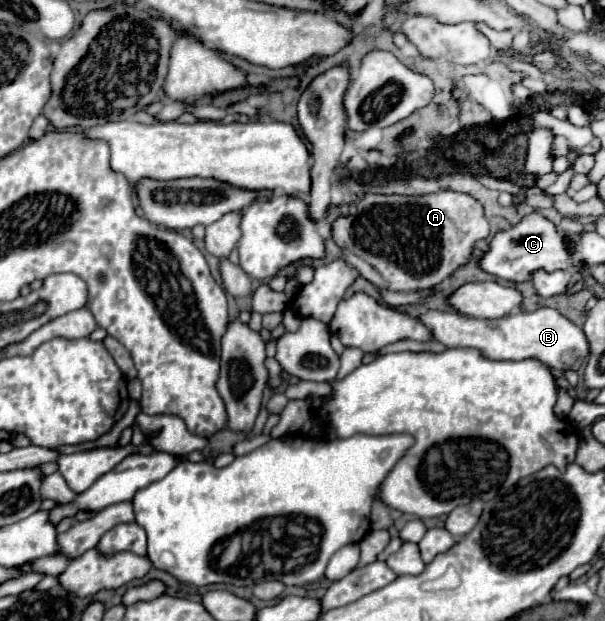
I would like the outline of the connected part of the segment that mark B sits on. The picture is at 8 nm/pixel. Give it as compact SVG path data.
M554 308L518 312L500 320L476 320L442 310L426 310L416 318L432 332L432 342L442 342L446 348L474 348L482 354L482 358L488 360L534 358L552 370L578 370L588 356L588 342L584 332Z

